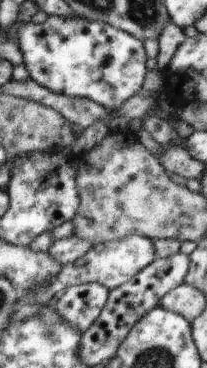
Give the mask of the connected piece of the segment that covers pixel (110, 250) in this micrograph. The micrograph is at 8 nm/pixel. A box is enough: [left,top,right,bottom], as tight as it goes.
[81,234,156,290]

